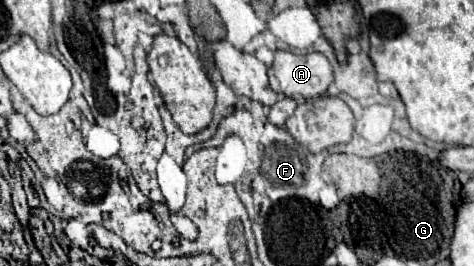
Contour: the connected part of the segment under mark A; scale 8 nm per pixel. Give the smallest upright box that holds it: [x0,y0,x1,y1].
[268,50,332,100]

